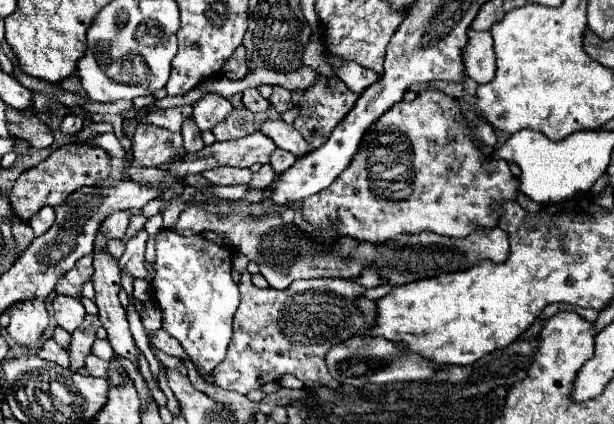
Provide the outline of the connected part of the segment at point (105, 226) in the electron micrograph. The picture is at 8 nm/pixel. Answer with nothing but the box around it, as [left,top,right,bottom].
[101,212,133,238]

